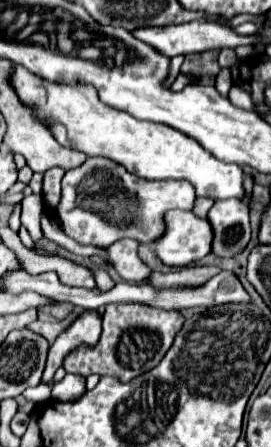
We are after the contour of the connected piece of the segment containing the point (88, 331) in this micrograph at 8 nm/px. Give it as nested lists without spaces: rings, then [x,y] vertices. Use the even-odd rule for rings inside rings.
[[[84,310],[50,346],[42,380],[52,382],[52,376],[62,366],[64,356],[80,344],[94,346],[100,338],[100,332],[102,332],[102,316],[96,310]]]

